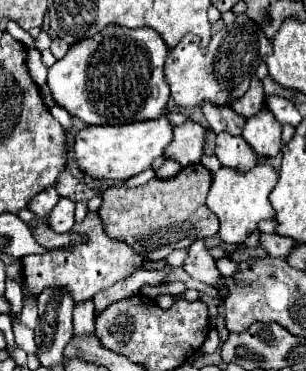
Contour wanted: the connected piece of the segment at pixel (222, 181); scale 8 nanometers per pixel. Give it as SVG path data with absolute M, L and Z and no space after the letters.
M266 163L256 165L248 173L238 173L234 169L222 167L220 171L216 171L212 175L212 187L210 187L210 193L206 199L206 207L218 215L218 219L220 219L218 237L224 243L234 243L234 245L242 243L248 235L252 235L256 231L256 227L262 219L274 217L274 209L268 201L268 195L272 193L276 181L278 181L278 173Z

